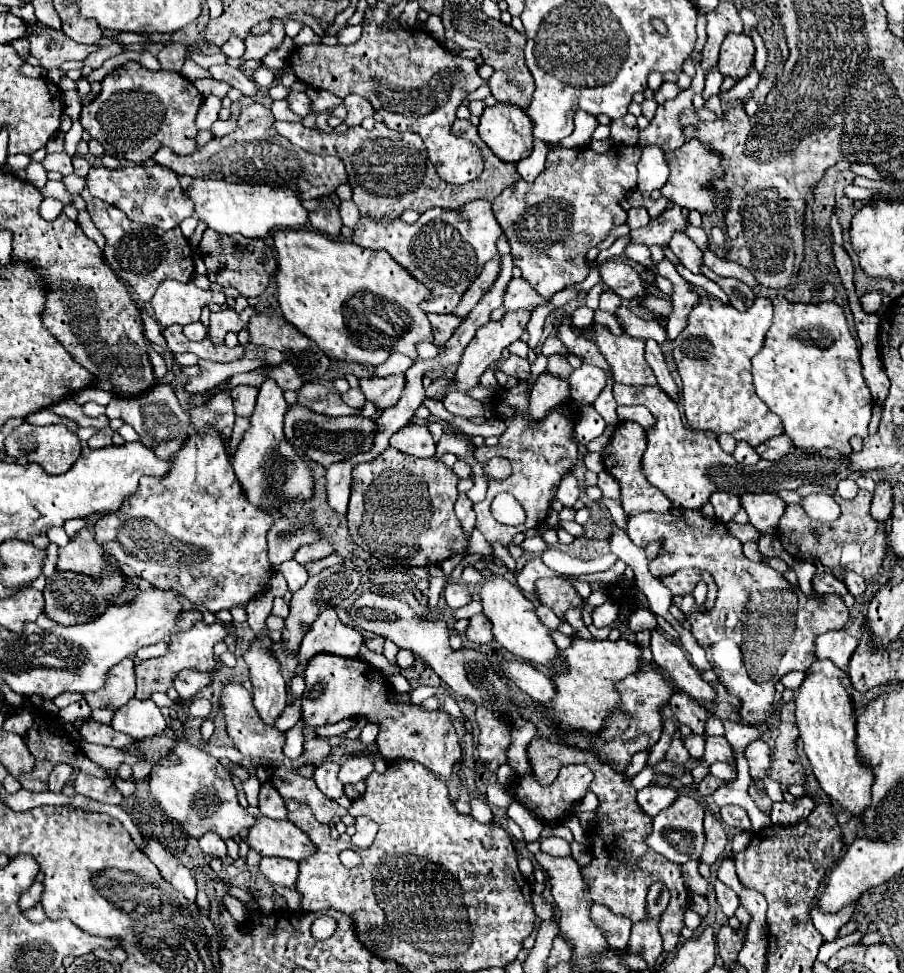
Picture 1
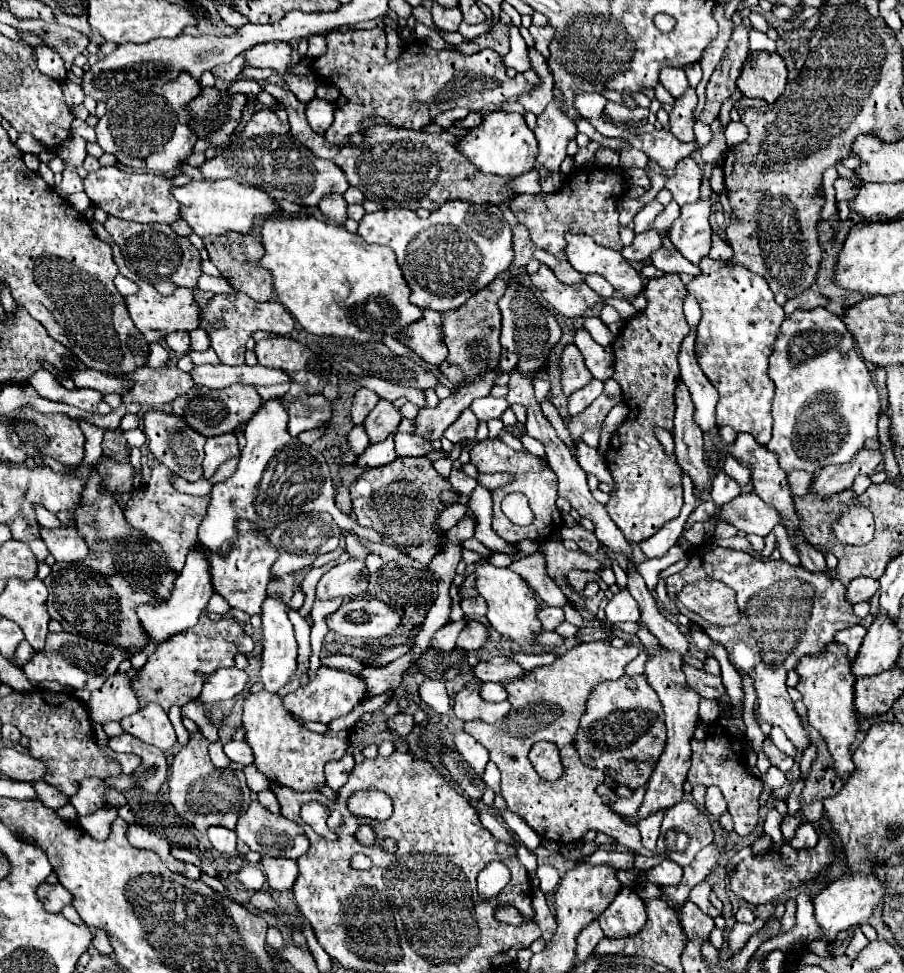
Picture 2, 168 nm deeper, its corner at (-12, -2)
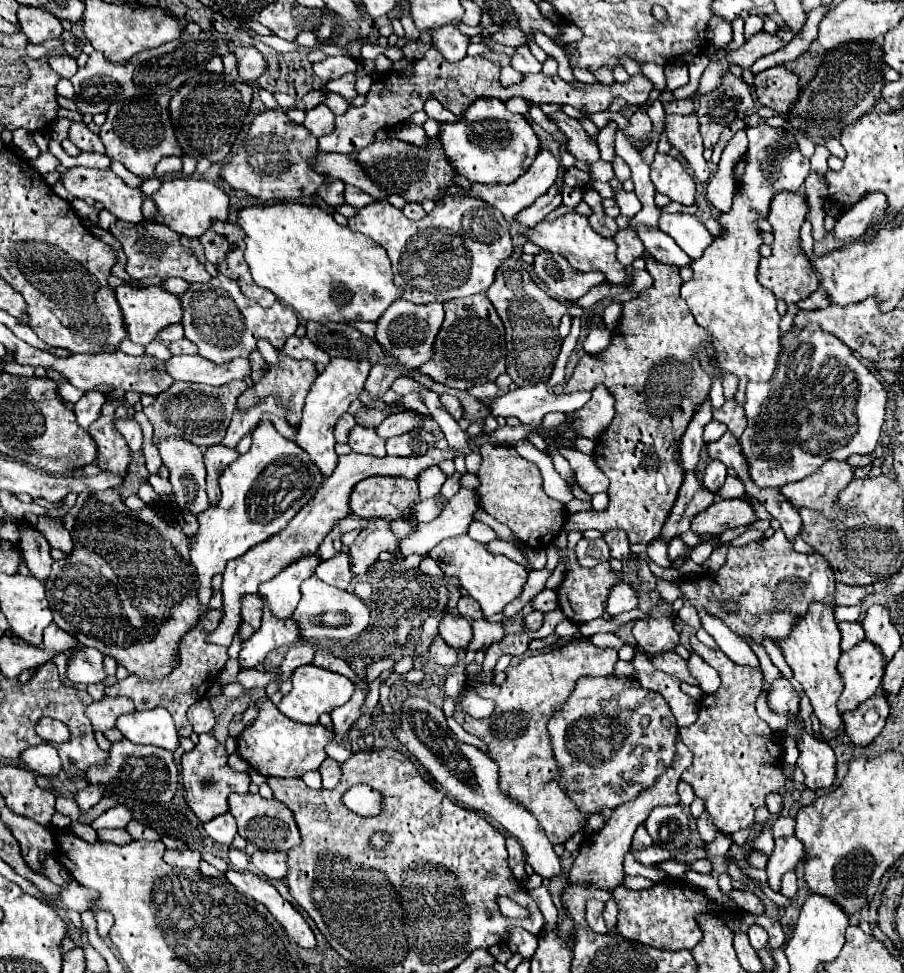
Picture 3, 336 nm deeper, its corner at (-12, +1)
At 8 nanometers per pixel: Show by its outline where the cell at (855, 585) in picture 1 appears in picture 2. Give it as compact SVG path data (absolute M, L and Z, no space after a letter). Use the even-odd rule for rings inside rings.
M858 577L854 579L848 587L846 587L846 601L850 601L852 605L860 603L860 601L870 601L872 595L878 591L880 585L874 579L868 577Z

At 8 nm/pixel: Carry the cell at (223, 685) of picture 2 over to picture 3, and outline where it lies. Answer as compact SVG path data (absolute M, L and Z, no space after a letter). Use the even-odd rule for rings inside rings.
M242 668L236 676L236 684L244 686L246 690L252 690L256 686L268 686L268 682L276 680L278 676L276 674L270 674L270 672L258 672L254 668Z

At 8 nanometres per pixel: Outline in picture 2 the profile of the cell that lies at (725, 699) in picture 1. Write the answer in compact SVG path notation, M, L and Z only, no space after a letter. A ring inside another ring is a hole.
M686 663L682 665L682 673L686 675L688 685L690 685L700 697L720 699L720 697L726 693L720 677L716 677L716 675L710 675L710 673L706 673L706 671L702 671L702 669L696 669L696 667L692 667L692 665L686 665Z

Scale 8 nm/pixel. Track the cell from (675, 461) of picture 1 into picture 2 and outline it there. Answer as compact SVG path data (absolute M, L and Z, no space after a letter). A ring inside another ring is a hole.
M792 471L790 475L788 475L788 483L790 483L790 489L792 489L792 493L794 495L804 495L804 493L808 493L808 489L810 489L810 479L812 479L814 475L810 475L810 473L804 473L804 471Z

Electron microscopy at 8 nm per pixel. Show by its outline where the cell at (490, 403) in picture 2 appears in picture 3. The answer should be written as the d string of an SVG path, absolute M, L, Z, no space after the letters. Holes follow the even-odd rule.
M534 384L496 396L484 402L484 406L490 410L490 416L502 416L502 418L516 416L520 418L520 422L534 422L534 426L538 426L542 424L546 412L572 414L582 406L586 406L588 400L590 392L586 390L554 396L546 390L546 384Z

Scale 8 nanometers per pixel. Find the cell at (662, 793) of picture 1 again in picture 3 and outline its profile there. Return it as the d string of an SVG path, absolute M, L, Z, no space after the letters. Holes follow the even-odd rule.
M638 826L634 838L632 838L632 850L642 850L642 848L648 848L652 846L652 838L650 834L646 832L646 826Z

